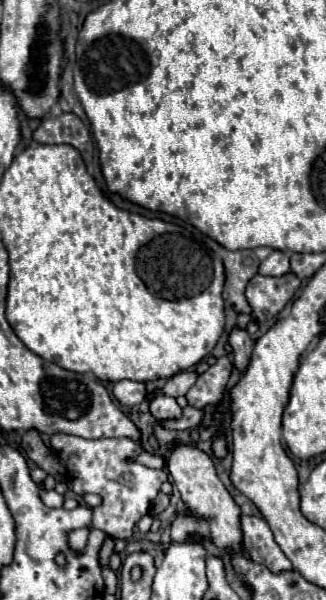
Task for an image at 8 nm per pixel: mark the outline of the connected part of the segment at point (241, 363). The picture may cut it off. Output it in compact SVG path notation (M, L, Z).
M233 328L231 334L229 334L229 344L233 348L233 354L235 354L235 366L239 370L245 370L249 366L249 360L251 360L251 352L253 352L253 340L251 336L247 334L247 330L241 330L241 328Z

